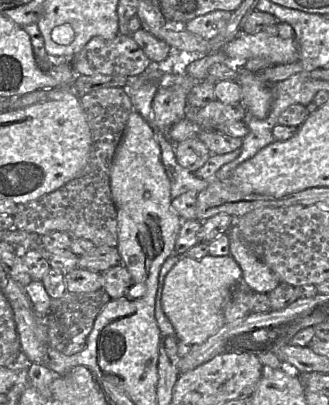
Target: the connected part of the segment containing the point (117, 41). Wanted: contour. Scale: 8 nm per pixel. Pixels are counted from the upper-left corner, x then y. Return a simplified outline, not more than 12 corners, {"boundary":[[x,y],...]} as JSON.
{"boundary":[[132,35],[92,38],[76,75],[135,77],[153,65]]}

